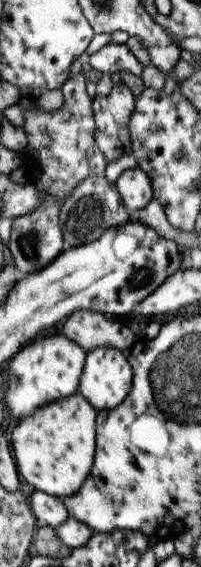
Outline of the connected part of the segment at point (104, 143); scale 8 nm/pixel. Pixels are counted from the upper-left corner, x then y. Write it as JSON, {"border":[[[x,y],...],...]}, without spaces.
{"border":[[[119,82],[113,84],[109,94],[95,95],[91,99],[95,121],[92,135],[103,158],[109,162],[127,156],[127,119],[133,111],[135,97]]]}

